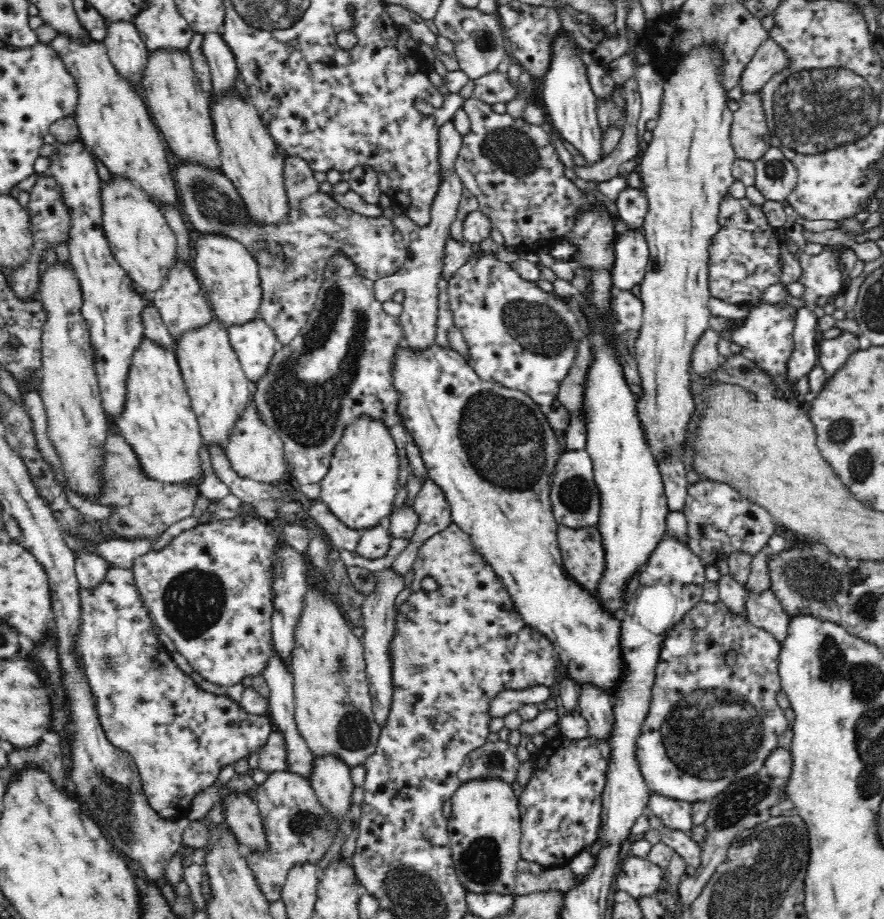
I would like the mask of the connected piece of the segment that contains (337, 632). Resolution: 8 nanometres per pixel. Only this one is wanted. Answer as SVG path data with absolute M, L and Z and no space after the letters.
M309 589L306 610L298 625L291 666L295 715L298 728L316 758L340 761L348 769L355 769L363 766L367 758L375 753L375 746L381 735L381 724L375 717L372 696L369 694L362 642L351 632L352 628L344 621L334 603L325 591Z

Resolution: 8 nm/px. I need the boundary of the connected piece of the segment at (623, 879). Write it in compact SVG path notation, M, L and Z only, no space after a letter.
M632 855L622 862L616 888L636 899L640 896L654 896L664 883L665 869L652 864L647 858Z

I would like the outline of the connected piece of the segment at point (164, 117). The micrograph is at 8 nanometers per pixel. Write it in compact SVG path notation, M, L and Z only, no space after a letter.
M156 46L148 50L141 75L141 85L148 111L152 113L156 126L162 131L163 138L171 151L179 159L198 158L208 166L221 166L220 148L217 146L209 110L212 94L204 91L200 85L200 80L196 76L195 59L192 58L191 51L182 46Z

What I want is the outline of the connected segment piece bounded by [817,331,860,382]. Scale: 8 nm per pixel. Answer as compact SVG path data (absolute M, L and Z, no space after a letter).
M848 331L842 332L839 337L819 341L817 364L824 370L826 382L846 364L856 350L860 350L858 337Z

